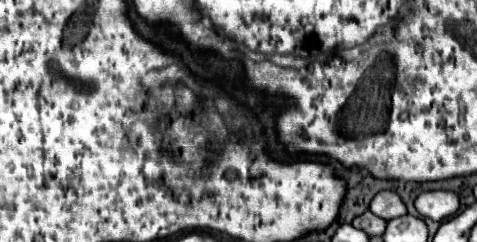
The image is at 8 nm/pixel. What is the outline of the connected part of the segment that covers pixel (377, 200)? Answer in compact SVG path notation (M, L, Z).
M384 190L384 192L378 192L374 196L374 200L370 204L370 212L374 212L376 216L380 216L384 220L392 220L392 218L398 218L398 216L404 216L406 206L396 192Z

